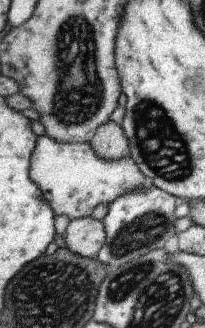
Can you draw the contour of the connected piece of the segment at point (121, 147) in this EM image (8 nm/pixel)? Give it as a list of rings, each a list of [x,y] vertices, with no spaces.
[[[109,120],[97,128],[95,136],[90,140],[93,150],[107,160],[118,159],[129,155],[128,138],[122,125]]]

